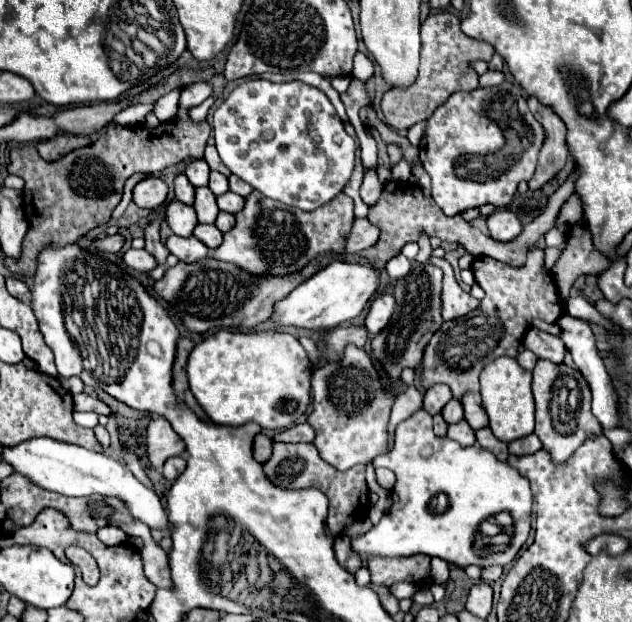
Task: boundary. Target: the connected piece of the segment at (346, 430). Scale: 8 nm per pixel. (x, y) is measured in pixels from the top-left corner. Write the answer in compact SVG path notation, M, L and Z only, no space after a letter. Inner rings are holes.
M348 345L338 363L326 363L312 373L312 413L308 415L308 423L316 431L314 445L320 457L338 471L348 471L386 453L386 427L392 403L394 393L386 393L368 353Z

